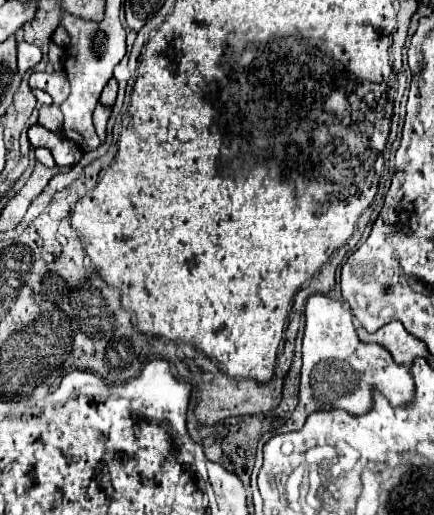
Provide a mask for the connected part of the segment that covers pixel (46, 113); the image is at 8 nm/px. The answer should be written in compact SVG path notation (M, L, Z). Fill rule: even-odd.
M51 105L51 107L41 107L39 109L38 124L47 127L49 131L59 133L62 130L63 114L59 105Z

